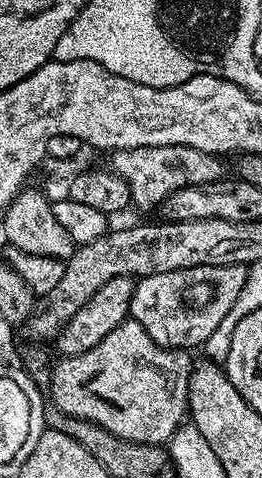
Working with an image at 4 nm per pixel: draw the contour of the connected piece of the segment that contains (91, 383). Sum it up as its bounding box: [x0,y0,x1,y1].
[48,319,195,445]

